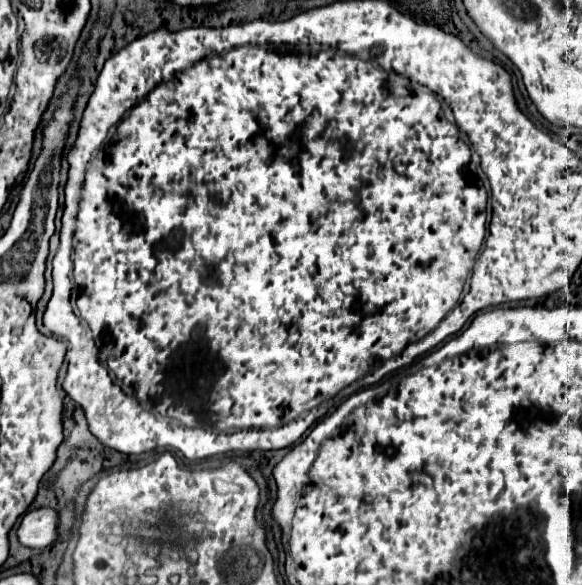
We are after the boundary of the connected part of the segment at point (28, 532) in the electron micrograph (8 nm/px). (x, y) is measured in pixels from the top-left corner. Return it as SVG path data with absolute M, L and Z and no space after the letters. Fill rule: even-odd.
M51 508L29 510L19 528L17 538L27 548L45 548L57 538L57 512Z

